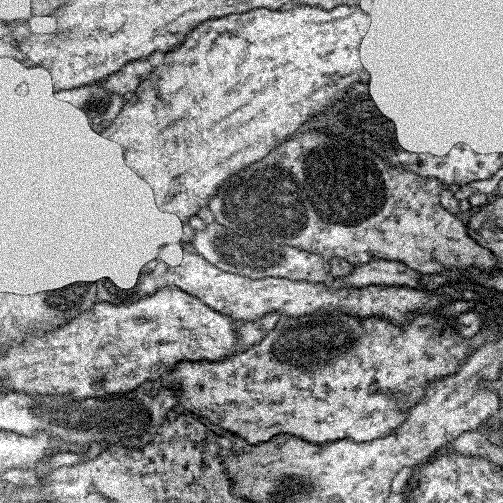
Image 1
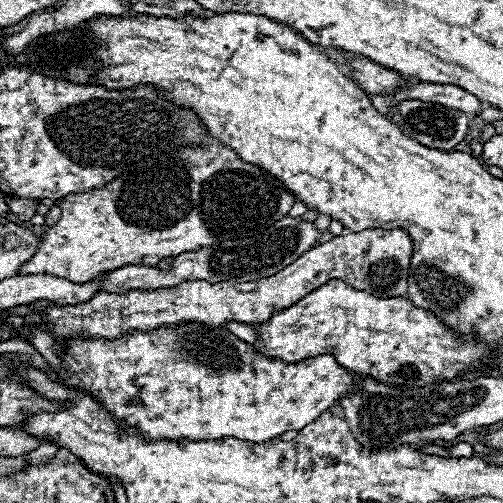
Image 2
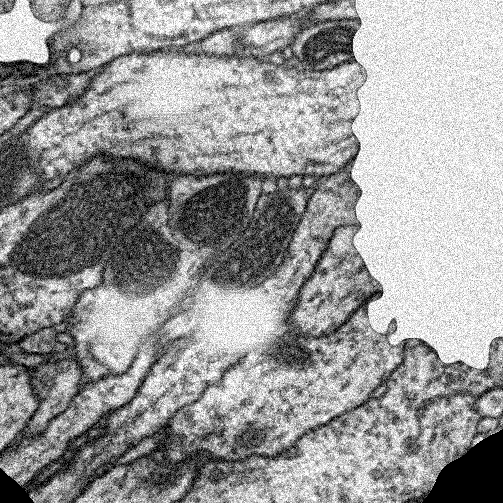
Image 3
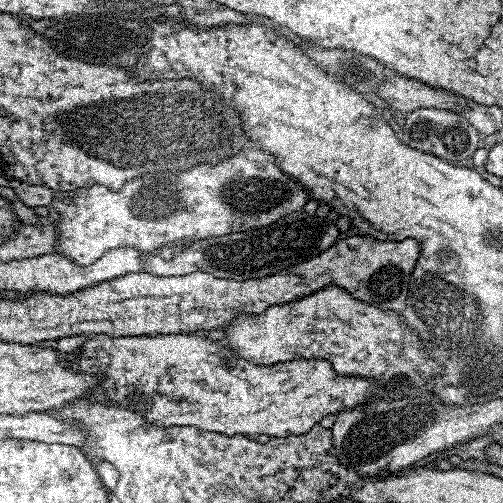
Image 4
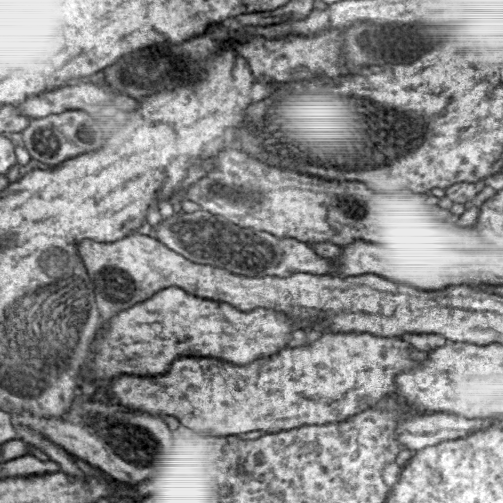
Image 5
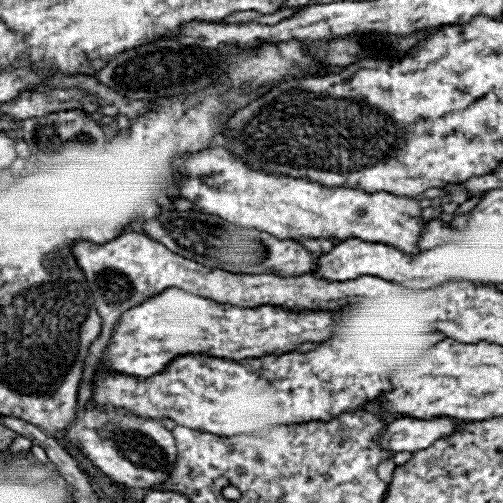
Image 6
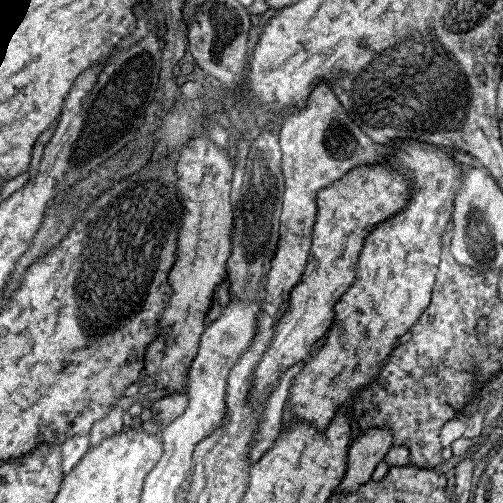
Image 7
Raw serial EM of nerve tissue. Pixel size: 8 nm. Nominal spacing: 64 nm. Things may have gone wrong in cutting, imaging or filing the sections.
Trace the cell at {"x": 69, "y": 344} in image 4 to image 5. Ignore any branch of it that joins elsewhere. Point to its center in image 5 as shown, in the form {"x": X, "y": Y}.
{"x": 425, "y": 343}

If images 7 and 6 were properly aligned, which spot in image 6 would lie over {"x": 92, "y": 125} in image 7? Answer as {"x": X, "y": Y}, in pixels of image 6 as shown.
{"x": 198, "y": 55}

